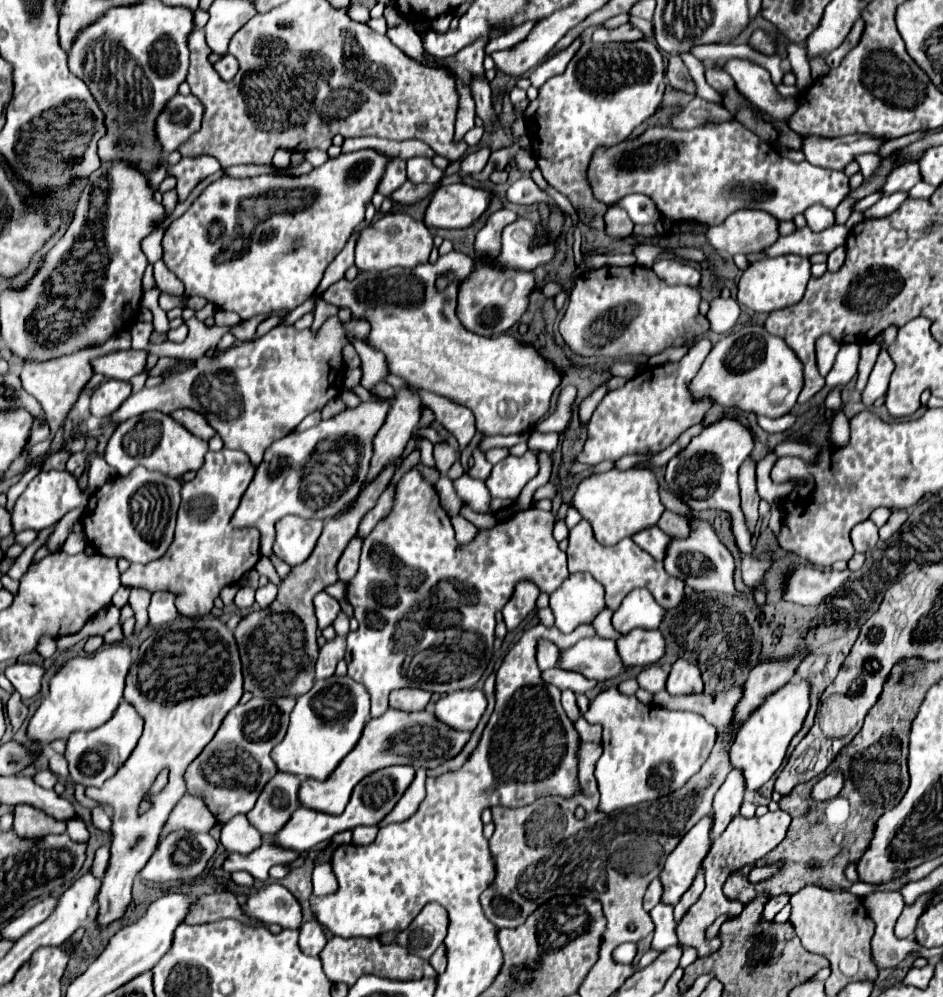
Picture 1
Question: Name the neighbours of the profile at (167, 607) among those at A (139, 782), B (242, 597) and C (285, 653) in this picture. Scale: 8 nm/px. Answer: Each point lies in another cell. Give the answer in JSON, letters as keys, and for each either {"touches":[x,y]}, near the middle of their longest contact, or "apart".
{"A":{"touches":[168,622]},"B":"apart","C":"apart"}

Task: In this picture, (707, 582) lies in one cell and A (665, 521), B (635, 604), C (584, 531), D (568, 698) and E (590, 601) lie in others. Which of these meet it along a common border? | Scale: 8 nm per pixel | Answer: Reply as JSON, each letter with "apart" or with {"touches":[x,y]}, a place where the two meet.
{"A":{"touches":[683,536]},"B":"apart","C":{"touches":[672,575]},"D":"apart","E":"apart"}

